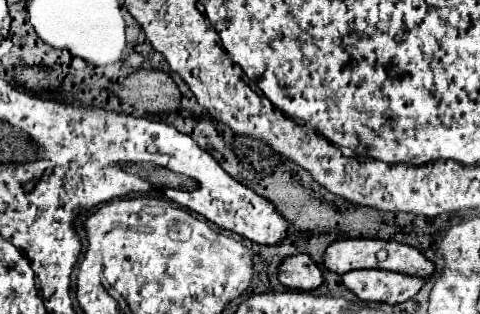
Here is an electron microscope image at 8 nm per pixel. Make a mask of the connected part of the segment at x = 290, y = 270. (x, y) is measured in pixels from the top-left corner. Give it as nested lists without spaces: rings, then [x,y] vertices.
[[[294,255],[282,261],[280,281],[290,289],[310,291],[324,283],[324,275],[308,255]]]

